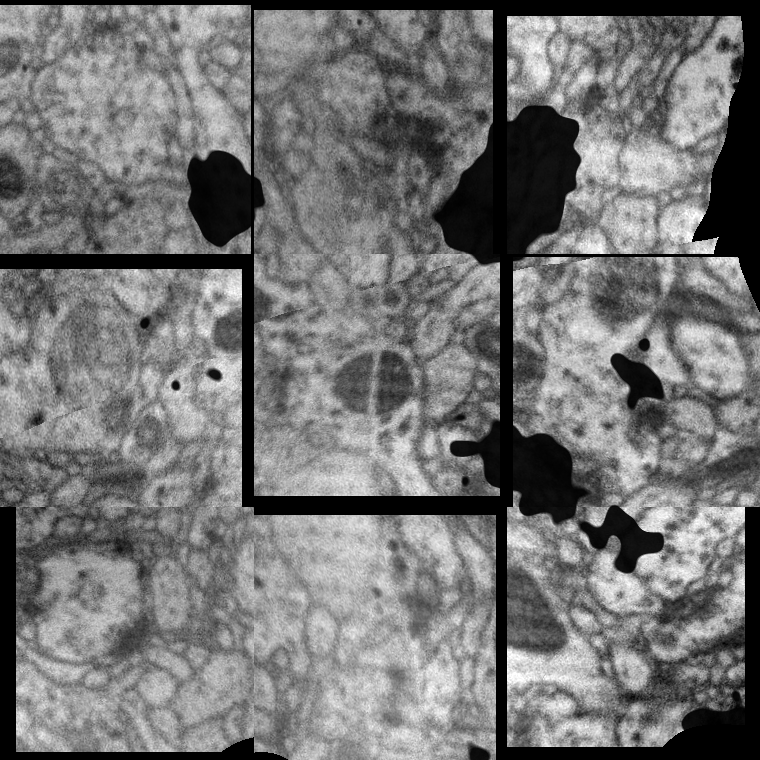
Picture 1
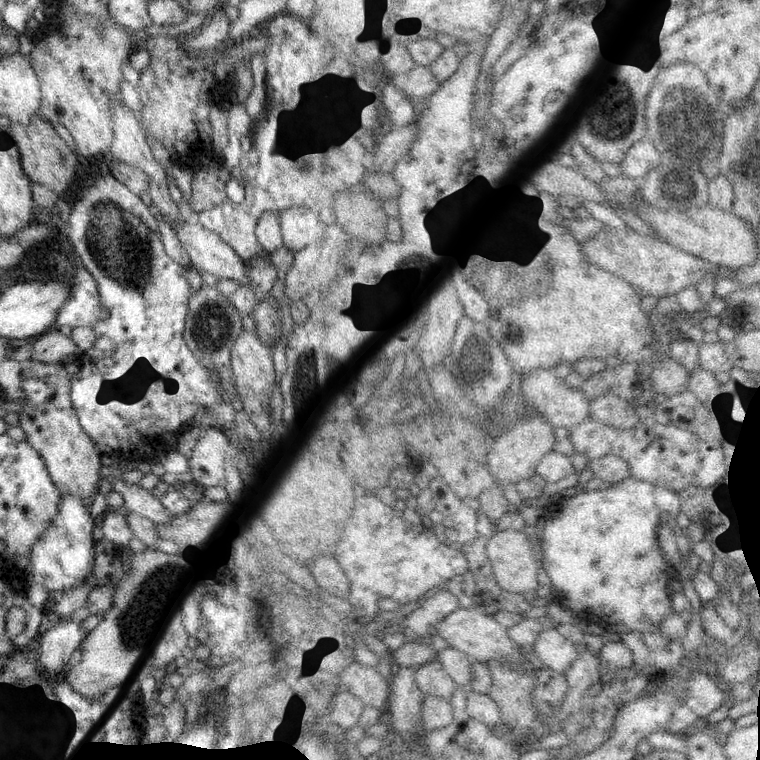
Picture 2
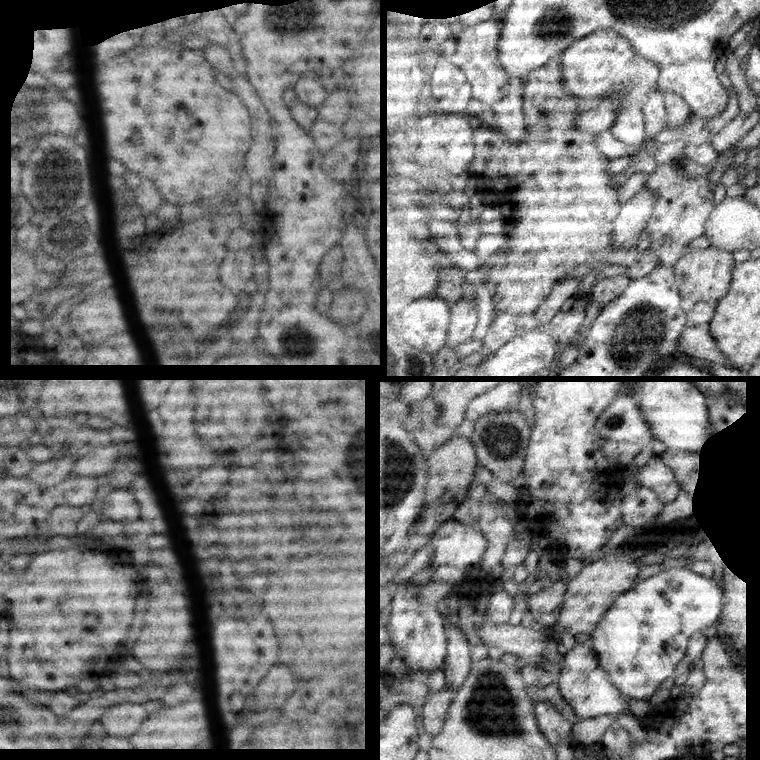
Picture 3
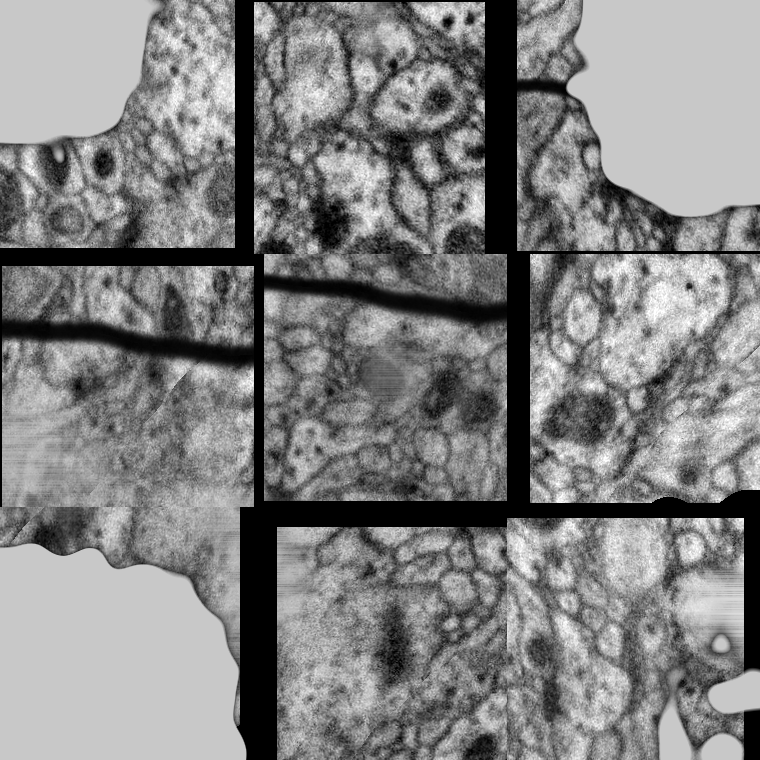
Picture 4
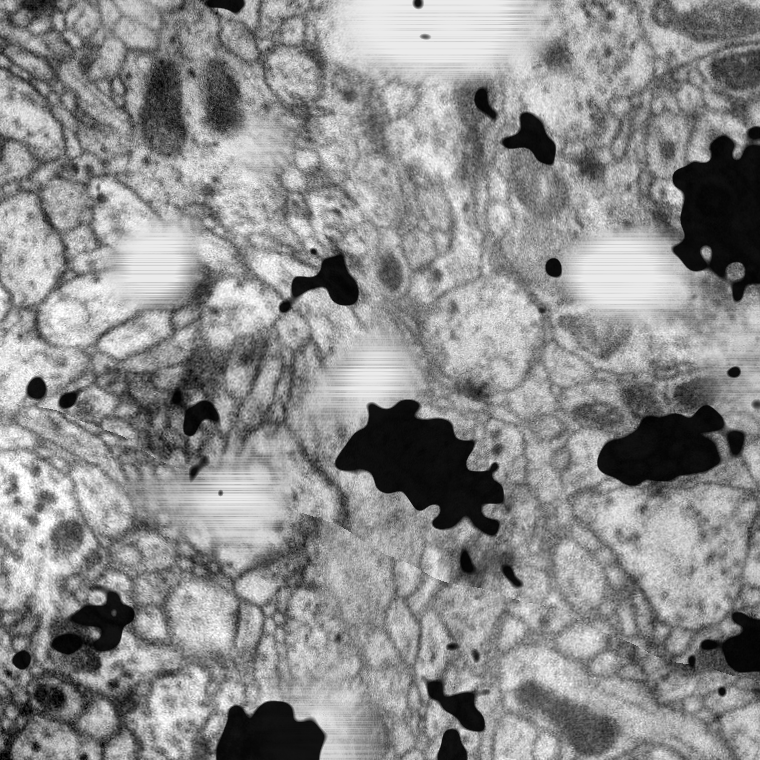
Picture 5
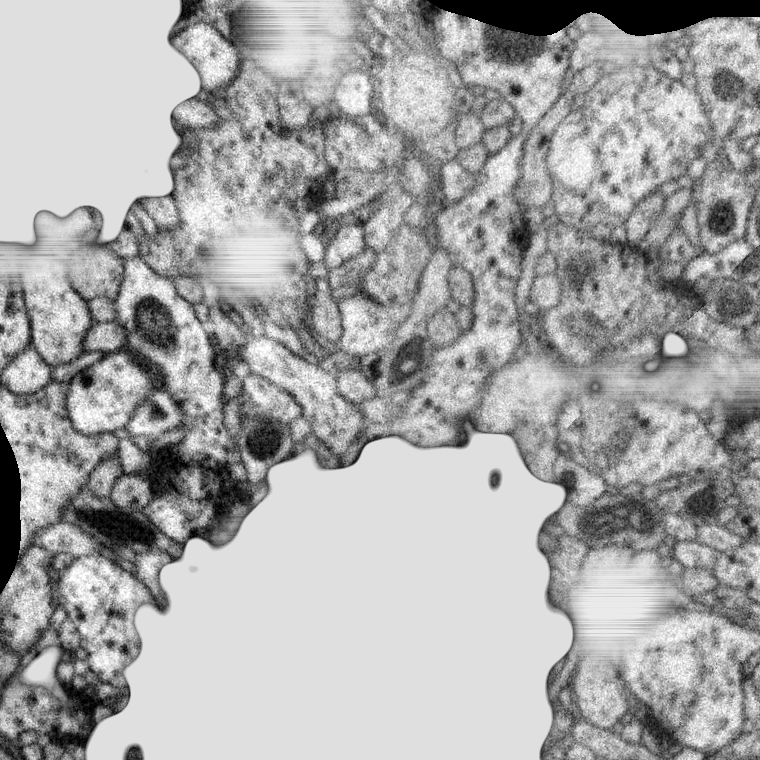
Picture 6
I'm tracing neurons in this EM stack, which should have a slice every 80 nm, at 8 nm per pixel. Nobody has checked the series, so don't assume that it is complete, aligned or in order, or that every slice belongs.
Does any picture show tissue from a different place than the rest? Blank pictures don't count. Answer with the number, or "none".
none

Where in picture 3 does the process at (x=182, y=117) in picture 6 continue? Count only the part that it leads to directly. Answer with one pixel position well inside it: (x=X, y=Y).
(x=600, y=120)

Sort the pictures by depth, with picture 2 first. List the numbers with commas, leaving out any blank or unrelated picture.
2, 1, 3, 6, 4, 5

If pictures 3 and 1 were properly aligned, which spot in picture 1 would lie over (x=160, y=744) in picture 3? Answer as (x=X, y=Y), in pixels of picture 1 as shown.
(x=195, y=710)

